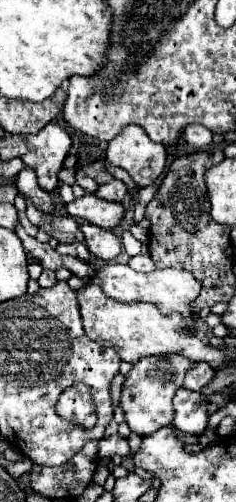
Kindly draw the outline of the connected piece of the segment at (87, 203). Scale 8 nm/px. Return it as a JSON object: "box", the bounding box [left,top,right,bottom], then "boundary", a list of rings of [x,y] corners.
{"box":[66,193,124,229],"boundary":[[[86,193],[82,199],[74,199],[72,203],[68,203],[66,211],[68,211],[68,215],[72,215],[76,219],[84,219],[102,229],[112,229],[112,227],[120,225],[124,219],[122,203],[104,201],[90,193]]]}

